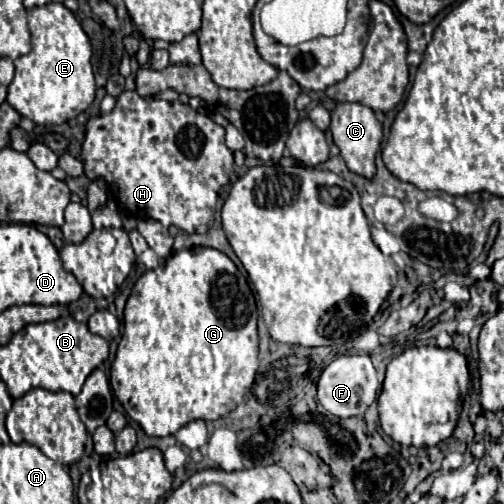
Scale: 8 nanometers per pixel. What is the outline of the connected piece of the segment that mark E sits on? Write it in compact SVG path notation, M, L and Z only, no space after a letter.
M44 4L40 8L32 8L28 12L28 26L32 32L32 50L14 62L16 72L14 72L14 80L8 86L6 102L12 108L16 108L20 116L30 118L34 124L58 126L70 118L76 118L94 100L96 86L94 86L94 74L92 74L92 64L90 64L92 46L80 22L64 4Z

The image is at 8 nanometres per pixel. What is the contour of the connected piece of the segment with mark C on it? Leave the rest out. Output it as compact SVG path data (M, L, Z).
M356 102L336 104L336 108L332 110L330 132L334 136L334 144L340 148L340 156L344 158L348 170L370 180L376 174L374 158L376 158L376 152L378 152L380 142L382 142L382 126L376 120L374 112L368 106L356 104Z

